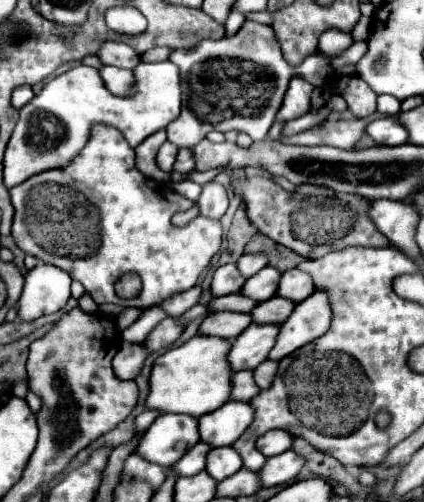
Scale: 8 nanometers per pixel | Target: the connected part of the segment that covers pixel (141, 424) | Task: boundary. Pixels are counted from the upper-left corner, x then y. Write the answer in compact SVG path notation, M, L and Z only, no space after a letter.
M145 409L141 415L137 415L137 419L135 419L135 433L143 433L143 431L147 431L149 425L155 421L157 415L159 415L157 411L149 411L149 409Z

